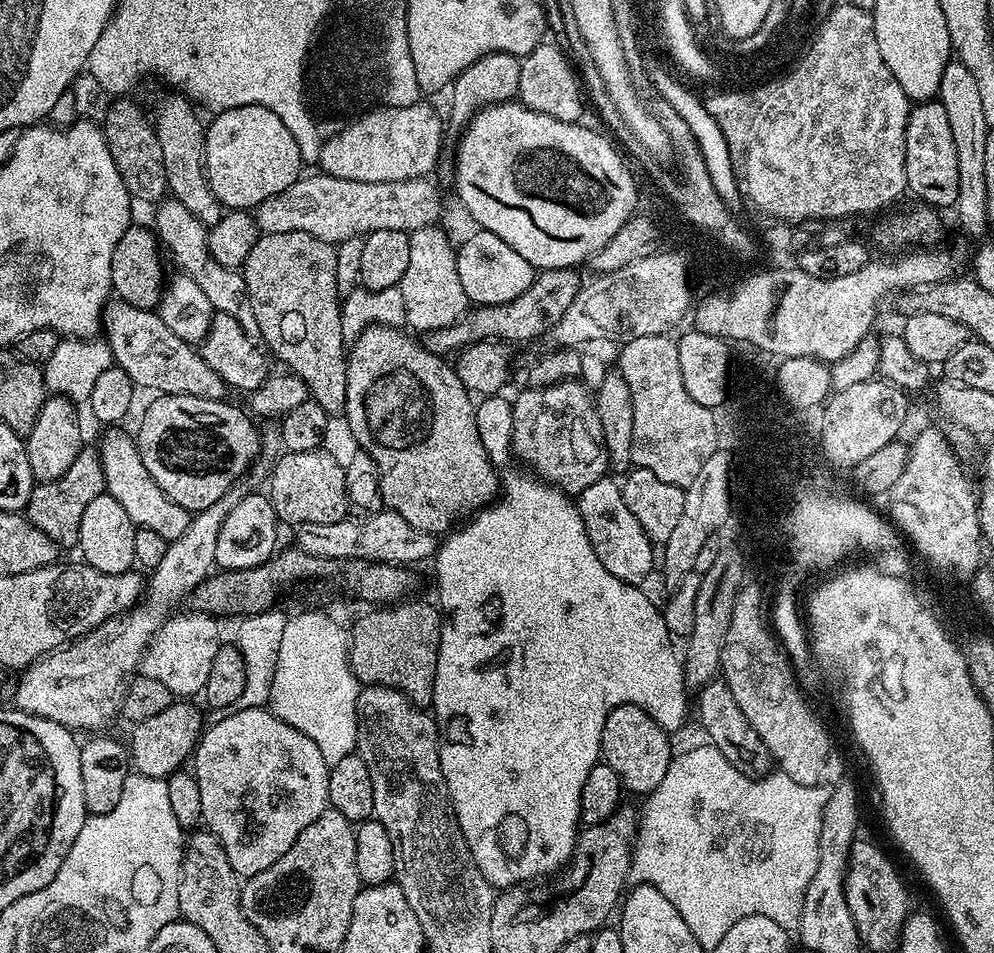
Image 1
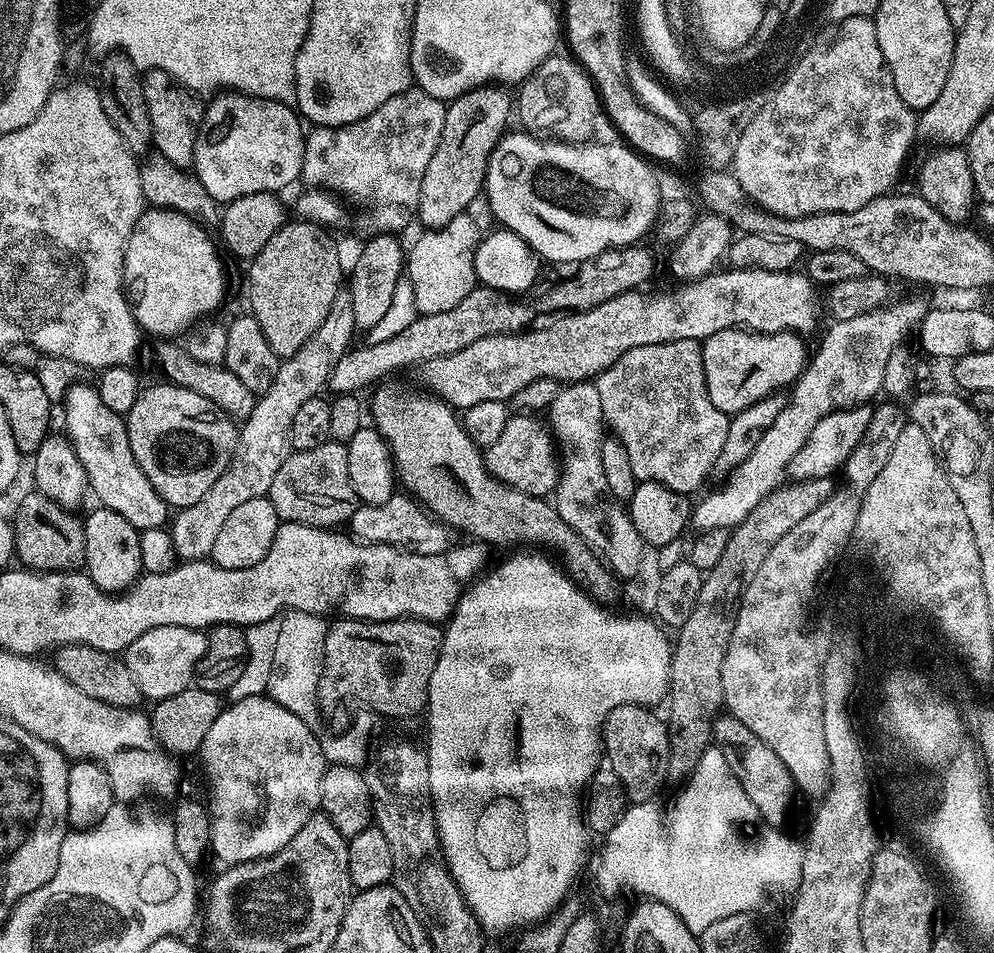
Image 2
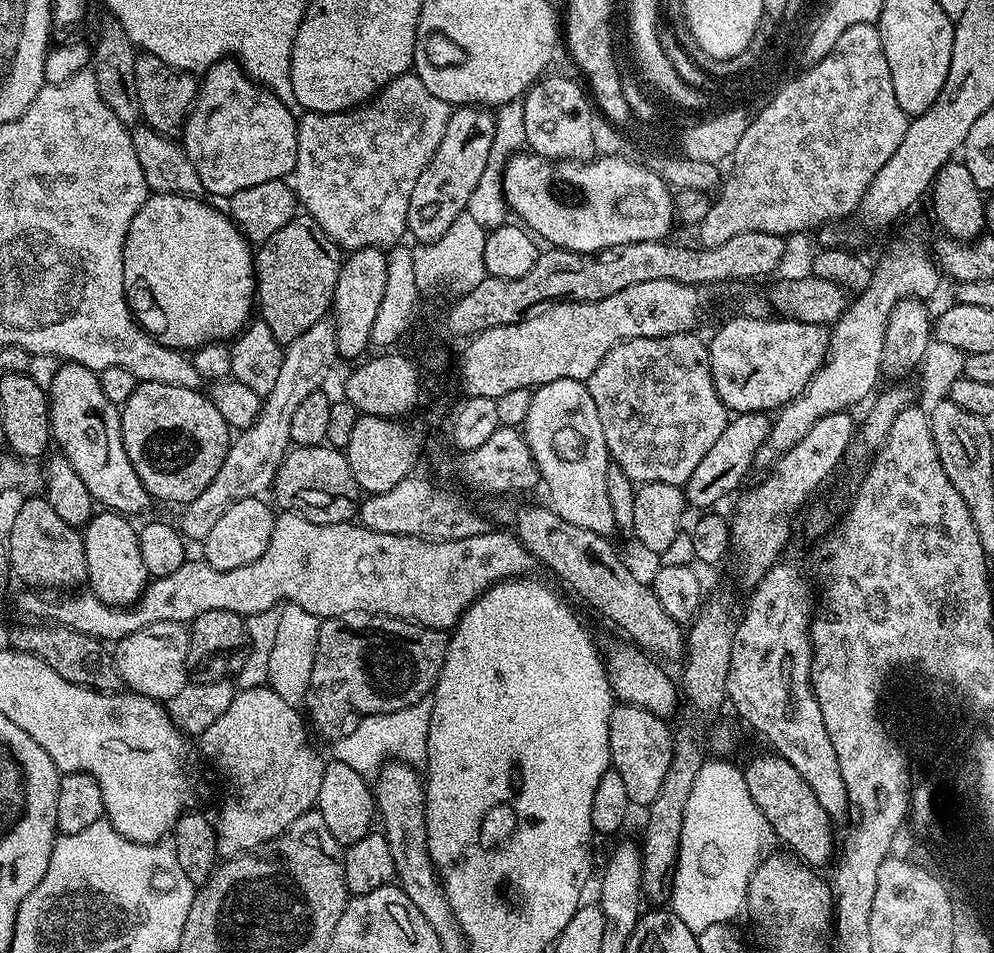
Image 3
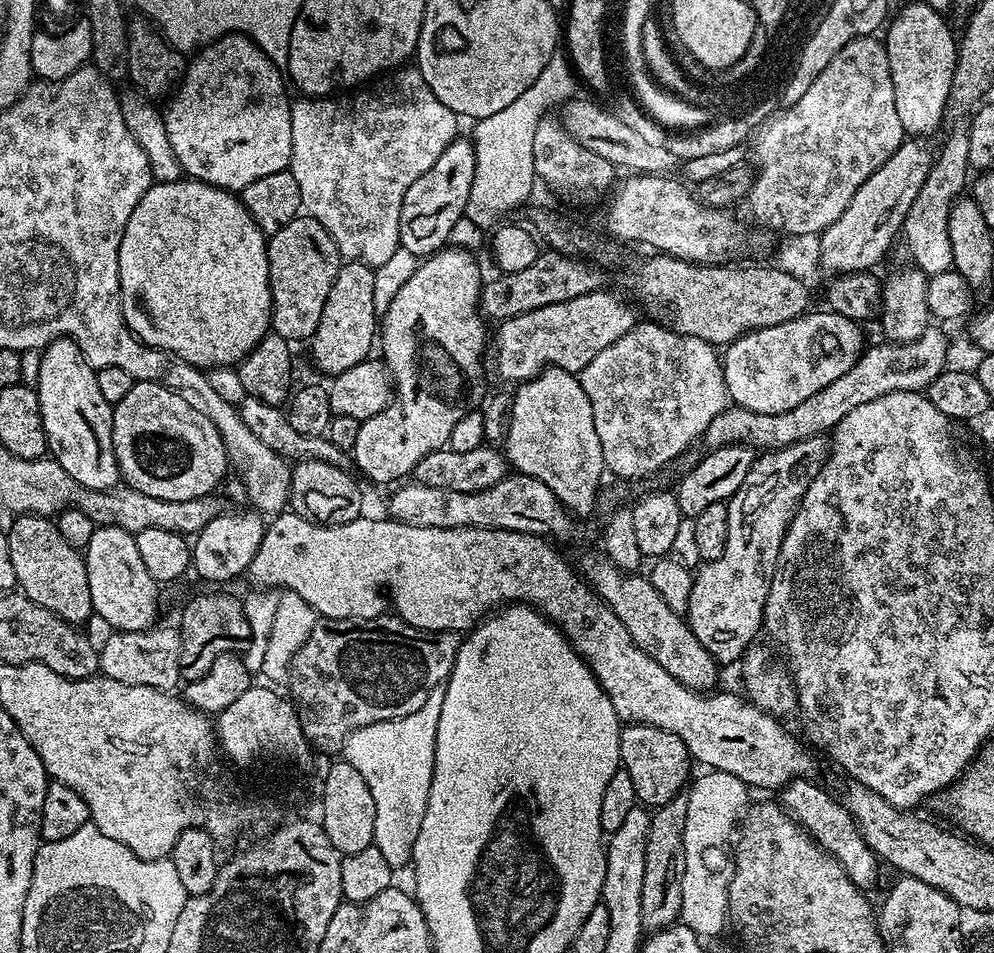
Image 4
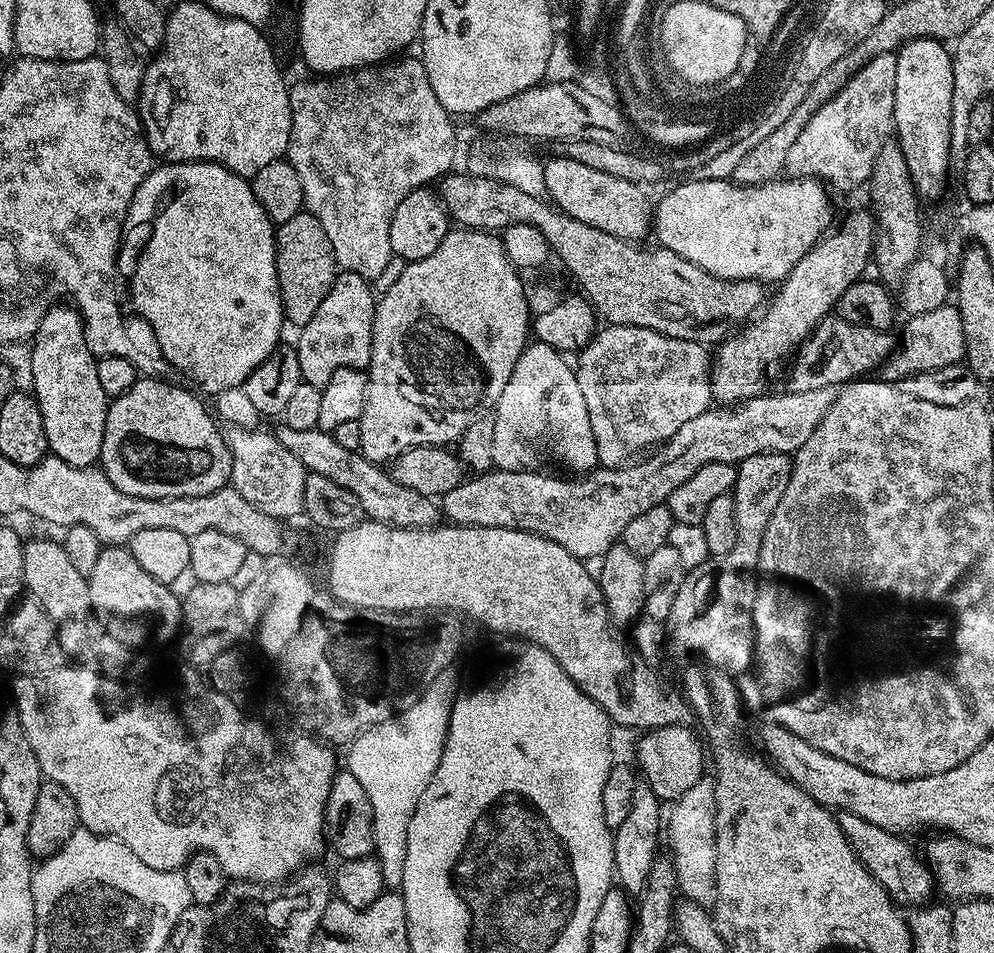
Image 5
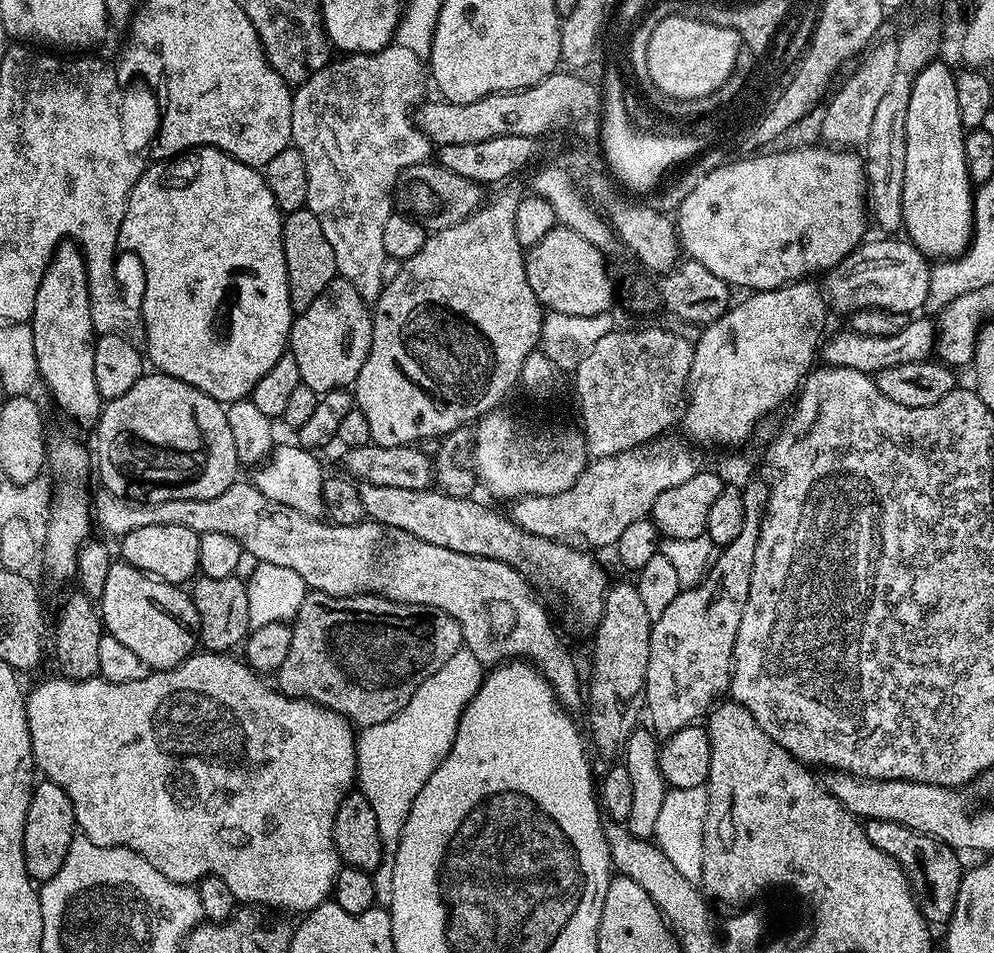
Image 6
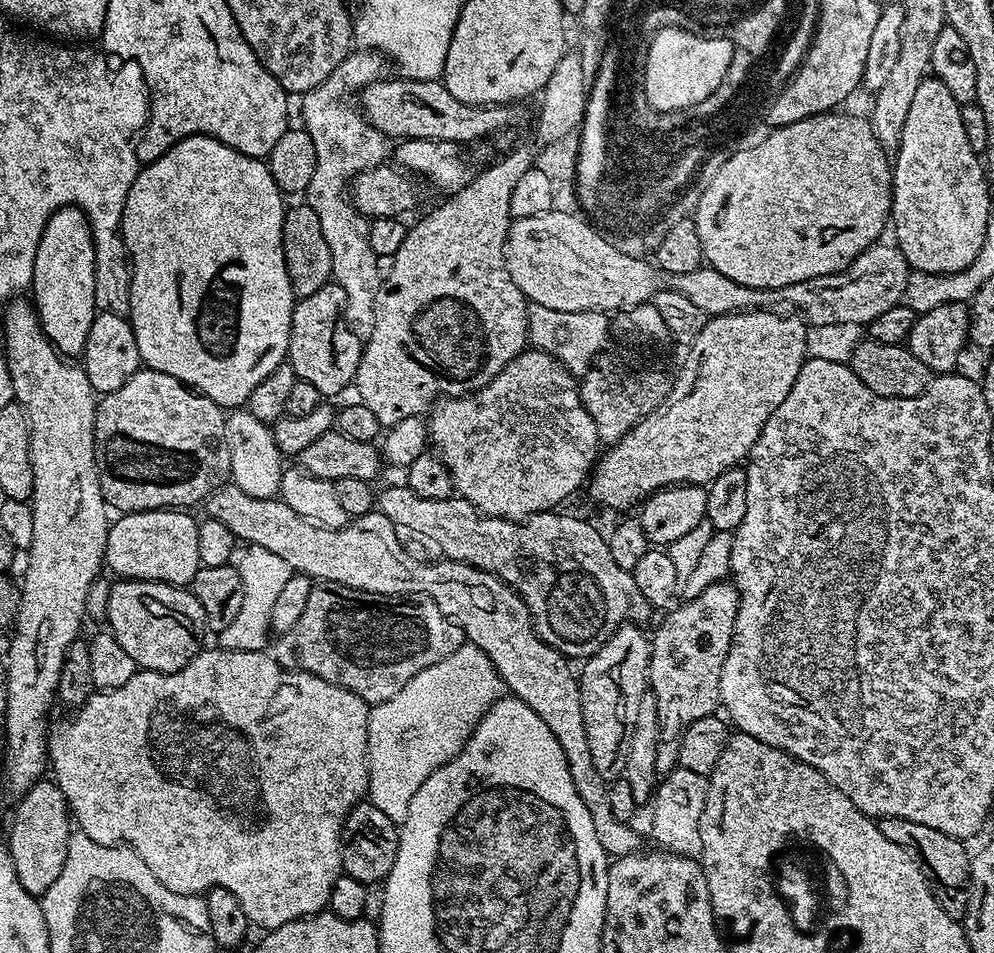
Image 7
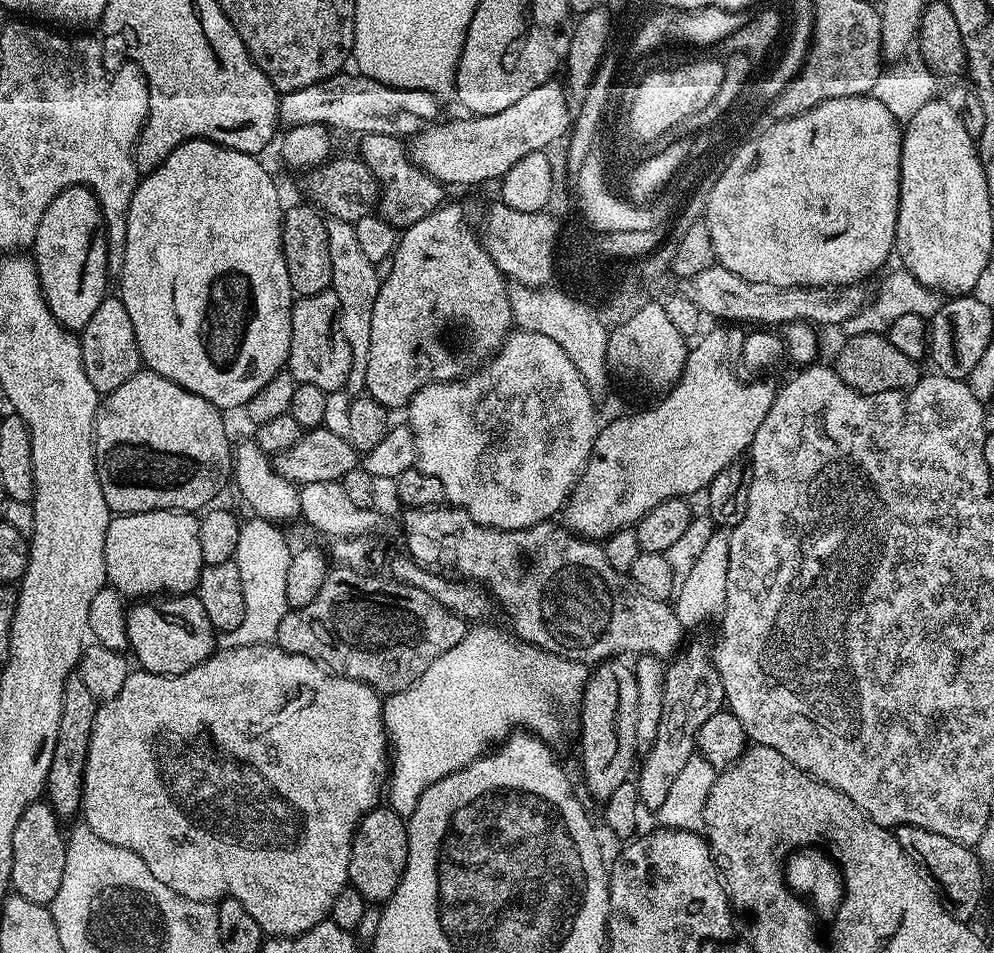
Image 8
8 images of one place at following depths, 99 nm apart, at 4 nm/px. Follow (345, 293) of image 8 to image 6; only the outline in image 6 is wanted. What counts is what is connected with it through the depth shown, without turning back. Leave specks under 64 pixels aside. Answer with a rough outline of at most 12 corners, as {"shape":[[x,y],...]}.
{"shape":[[395,42],[293,91],[306,207],[364,301],[396,179],[434,152]]}

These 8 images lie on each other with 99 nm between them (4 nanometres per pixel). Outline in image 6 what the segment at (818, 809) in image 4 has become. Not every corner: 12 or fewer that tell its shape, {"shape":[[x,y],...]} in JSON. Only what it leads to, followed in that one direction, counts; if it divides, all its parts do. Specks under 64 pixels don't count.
{"shape":[[898,822],[864,833],[900,863],[929,925],[947,925],[962,875],[957,849]]}

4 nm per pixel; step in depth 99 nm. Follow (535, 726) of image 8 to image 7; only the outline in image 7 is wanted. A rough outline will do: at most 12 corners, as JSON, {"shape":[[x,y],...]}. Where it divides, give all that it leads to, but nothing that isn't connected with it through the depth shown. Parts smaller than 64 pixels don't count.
{"shape":[[464,643],[368,709],[367,799],[398,826],[502,692]]}

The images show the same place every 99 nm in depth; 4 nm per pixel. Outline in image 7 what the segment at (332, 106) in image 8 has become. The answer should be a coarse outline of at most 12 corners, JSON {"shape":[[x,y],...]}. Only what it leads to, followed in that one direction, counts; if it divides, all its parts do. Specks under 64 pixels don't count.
{"shape":[[381,78],[365,118],[397,141],[492,136],[503,104],[463,104],[440,80]]}

